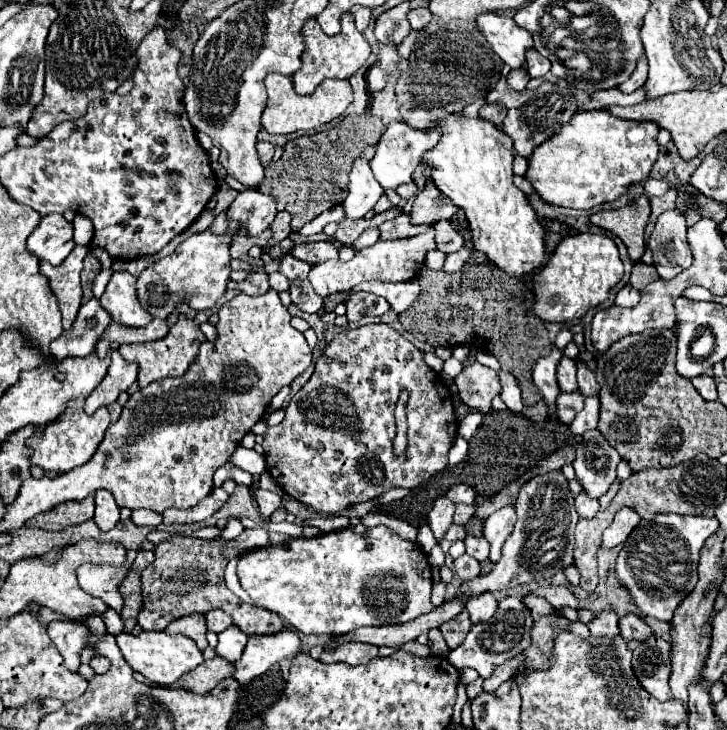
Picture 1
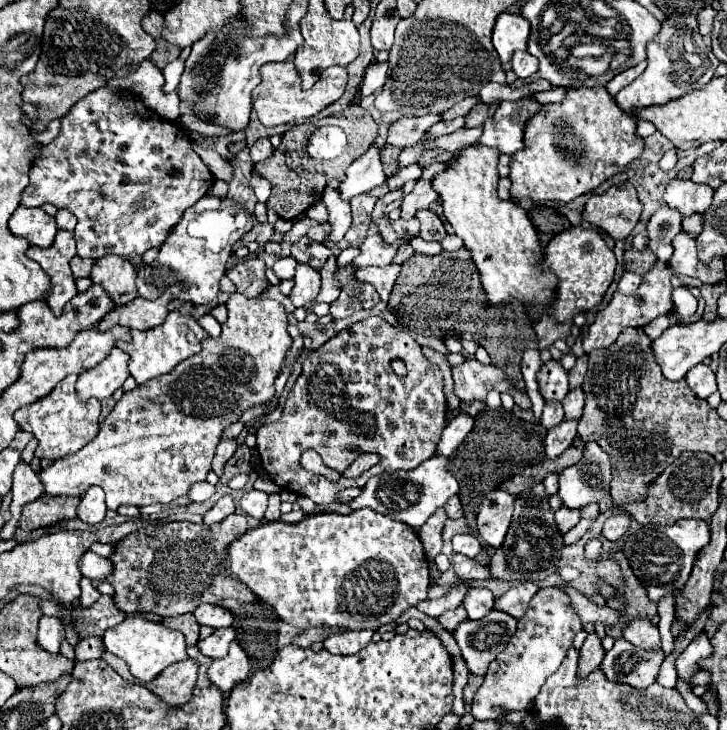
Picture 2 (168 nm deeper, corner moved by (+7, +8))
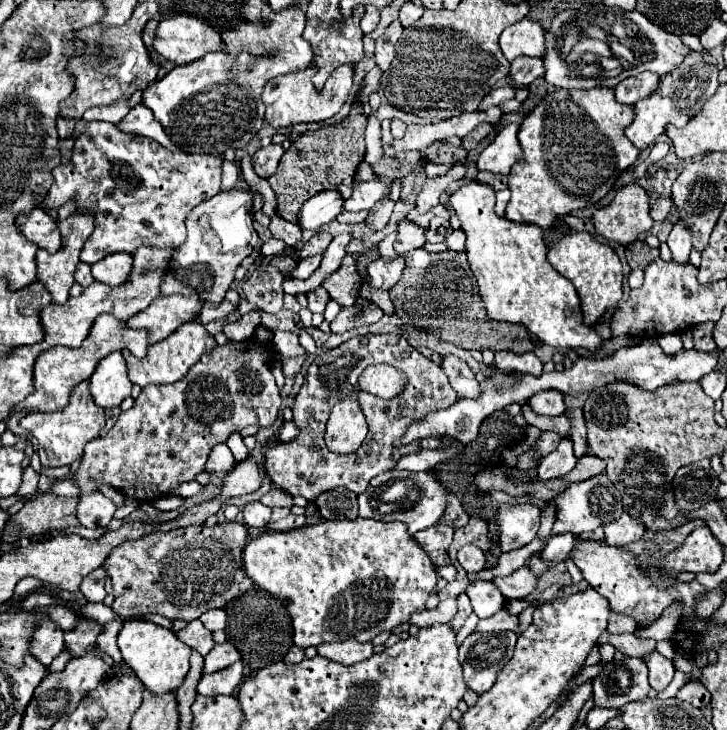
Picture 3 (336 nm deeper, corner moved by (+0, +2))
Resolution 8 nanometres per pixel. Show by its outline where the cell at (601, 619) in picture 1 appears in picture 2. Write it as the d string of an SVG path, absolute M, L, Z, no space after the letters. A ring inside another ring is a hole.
M596 631L588 633L582 649L580 649L580 677L586 677L592 669L600 667L604 659L604 647L602 639L596 635Z

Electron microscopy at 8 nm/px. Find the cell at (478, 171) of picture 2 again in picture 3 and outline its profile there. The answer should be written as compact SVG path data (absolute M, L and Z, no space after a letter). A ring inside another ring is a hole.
M475 181L457 189L449 201L455 215L463 223L463 231L467 235L465 253L477 279L479 295L491 319L519 323L527 327L527 331L539 341L551 347L587 351L601 349L601 335L583 323L581 303L575 287L547 261L547 245L539 227L515 225L505 217L497 217L493 211L495 191Z

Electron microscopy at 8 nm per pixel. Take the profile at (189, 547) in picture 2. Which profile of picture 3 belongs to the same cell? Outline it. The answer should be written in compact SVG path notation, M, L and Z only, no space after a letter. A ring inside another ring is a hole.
M225 521L215 527L191 525L169 533L151 533L137 541L123 543L107 559L107 573L113 583L113 605L117 619L103 625L97 637L97 649L115 663L123 663L117 645L117 633L125 619L157 613L163 617L193 621L205 611L225 607L231 599L245 593L253 581L243 567L243 549L247 545L247 527Z

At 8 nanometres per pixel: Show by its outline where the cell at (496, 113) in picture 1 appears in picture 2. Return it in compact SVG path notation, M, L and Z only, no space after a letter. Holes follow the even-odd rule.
M476 103L470 113L466 115L466 127L482 127L484 121L490 117L486 103Z

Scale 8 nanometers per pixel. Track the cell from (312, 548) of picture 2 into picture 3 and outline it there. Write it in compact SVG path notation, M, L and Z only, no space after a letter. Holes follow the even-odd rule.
M353 519L353 521L323 521L323 523L317 523L317 525L305 525L305 527L299 527L299 529L291 529L291 531L267 531L267 533L261 533L259 537L251 539L245 547L245 553L243 553L243 561L245 561L245 571L247 575L265 591L269 591L271 595L275 595L277 599L281 599L293 619L293 641L297 647L301 649L307 649L307 647L317 647L319 643L325 643L325 641L339 641L339 639L355 639L359 643L367 643L371 641L373 637L377 637L379 633L383 631L391 631L393 627L401 625L401 623L407 623L407 619L415 613L415 611L423 611L425 609L425 601L427 597L431 595L431 591L435 589L437 585L437 573L435 573L435 567L431 563L431 559L427 557L427 553L415 543L415 539L411 535L407 535L407 527L405 523L399 523L399 521L389 521L389 523L379 523L375 519Z

